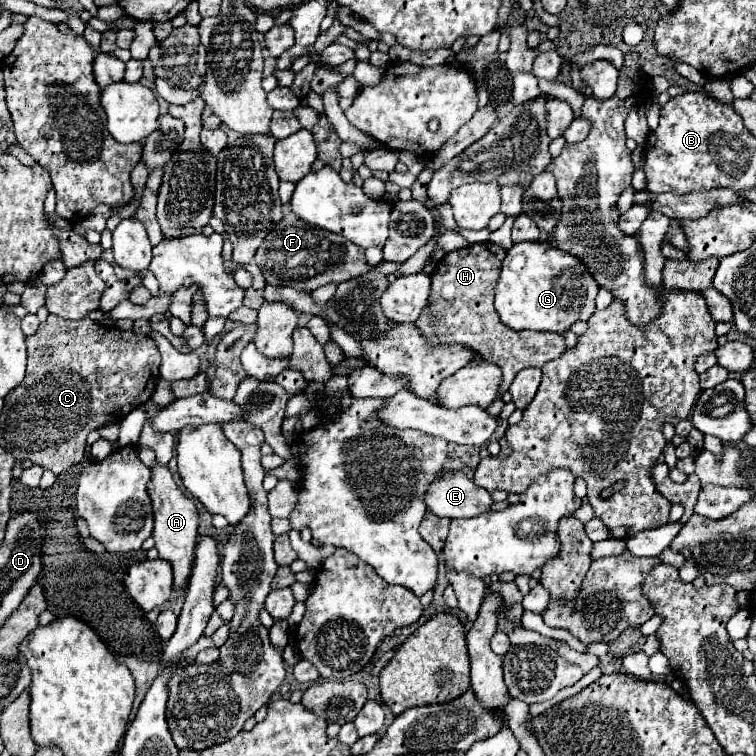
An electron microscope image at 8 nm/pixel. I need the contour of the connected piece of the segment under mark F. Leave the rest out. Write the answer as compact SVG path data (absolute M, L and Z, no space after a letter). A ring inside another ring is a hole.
M291 211L283 215L283 219L269 231L263 245L255 253L255 263L261 267L265 281L271 285L291 285L295 289L315 291L321 285L343 283L347 279L359 277L361 273L369 273L377 265L369 265L365 261L365 251L353 245L349 239L329 233L325 229L313 227Z

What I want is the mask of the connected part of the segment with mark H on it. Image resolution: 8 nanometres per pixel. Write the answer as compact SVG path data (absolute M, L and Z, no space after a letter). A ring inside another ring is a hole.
M491 241L467 245L463 249L447 253L431 275L431 295L429 303L423 309L421 317L415 321L421 335L429 341L429 345L437 343L461 343L483 359L493 361L503 371L501 393L489 405L489 413L499 417L503 409L503 395L509 391L513 377L525 367L541 367L551 359L557 359L565 353L565 337L561 333L533 333L533 331L515 331L499 321L493 293L495 283L499 279L499 269L505 261L505 249Z

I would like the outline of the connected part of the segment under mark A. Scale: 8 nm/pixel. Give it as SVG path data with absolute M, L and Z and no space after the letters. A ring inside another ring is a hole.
M157 463L151 471L153 471L153 481L149 483L149 495L153 501L153 515L155 515L155 529L153 529L155 547L159 551L159 557L167 559L173 565L173 591L183 595L189 585L189 577L191 577L191 569L193 569L193 561L195 561L197 525L199 525L197 507L195 507L193 499L189 499L177 487L167 465Z

